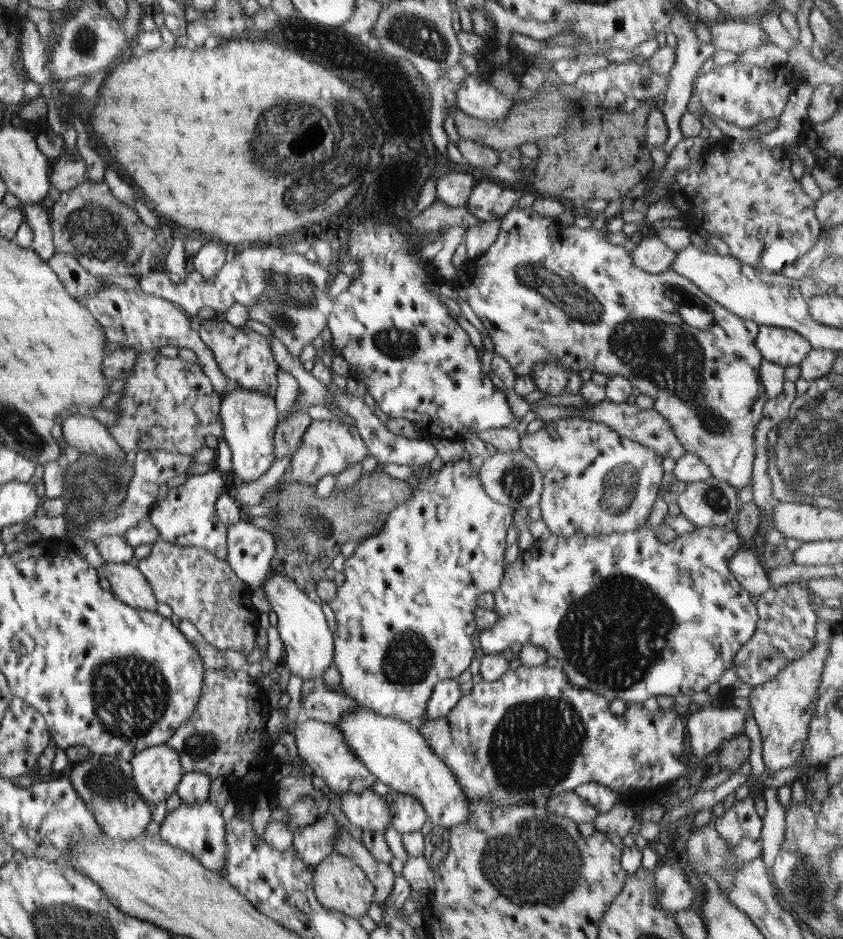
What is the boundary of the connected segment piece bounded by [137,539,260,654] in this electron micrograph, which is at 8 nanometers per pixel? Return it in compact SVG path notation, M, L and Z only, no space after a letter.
M159 539L153 543L150 554L139 561L137 567L150 583L156 602L167 604L173 614L177 614L181 620L190 620L208 644L222 651L242 651L246 654L257 646L256 635L260 627L260 613L252 603L253 589L236 576L224 558L218 558L214 553L203 548L182 547Z

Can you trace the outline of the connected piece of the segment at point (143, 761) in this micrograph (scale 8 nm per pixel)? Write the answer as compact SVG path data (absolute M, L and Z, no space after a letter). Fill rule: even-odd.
M165 744L148 747L129 761L135 789L151 806L176 792L185 775L176 749Z

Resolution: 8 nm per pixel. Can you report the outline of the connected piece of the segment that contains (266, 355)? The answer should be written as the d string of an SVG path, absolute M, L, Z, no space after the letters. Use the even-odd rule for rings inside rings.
M217 317L215 320L201 320L198 331L200 338L213 352L222 374L232 384L248 389L250 392L265 392L275 397L278 386L277 372L280 368L270 348L269 340L264 335L260 335L247 326L244 328L234 326L223 317Z

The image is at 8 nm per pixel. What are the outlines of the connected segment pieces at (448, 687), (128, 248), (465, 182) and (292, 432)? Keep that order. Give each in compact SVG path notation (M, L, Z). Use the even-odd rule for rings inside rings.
M446 679L434 685L427 709L422 717L435 720L435 722L450 712L455 704L462 698L460 685L457 679Z
M85 180L68 191L48 210L55 252L72 254L82 268L95 275L130 274L141 277L156 272L161 244L157 232L149 227L132 208L118 200L103 182Z
M453 173L437 179L436 201L442 201L448 206L459 207L467 204L476 184L477 176L466 173Z
M306 410L282 419L275 430L274 459L282 459L294 455L301 445L305 429L312 421Z

